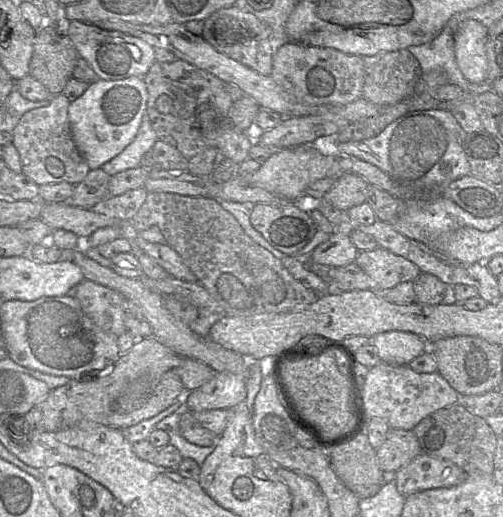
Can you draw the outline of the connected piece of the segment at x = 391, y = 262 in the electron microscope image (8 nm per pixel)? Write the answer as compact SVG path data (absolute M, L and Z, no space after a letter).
M380 247L358 252L354 263L372 279L375 290L386 290L401 282L412 282L421 273L411 261Z

